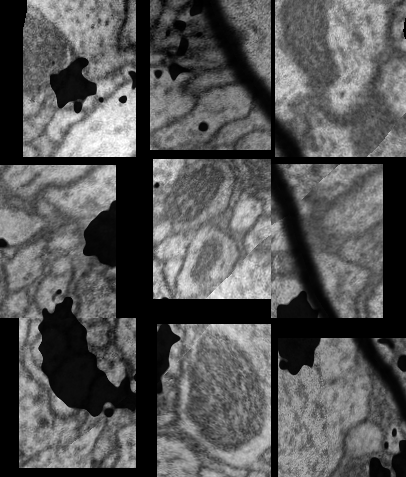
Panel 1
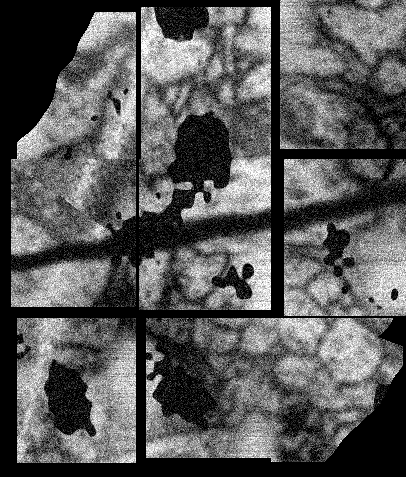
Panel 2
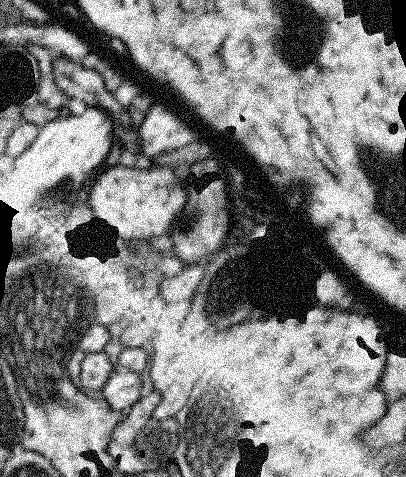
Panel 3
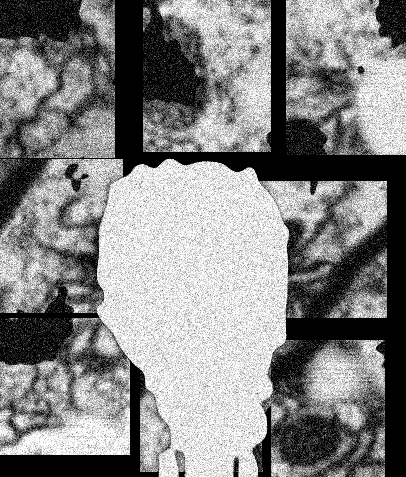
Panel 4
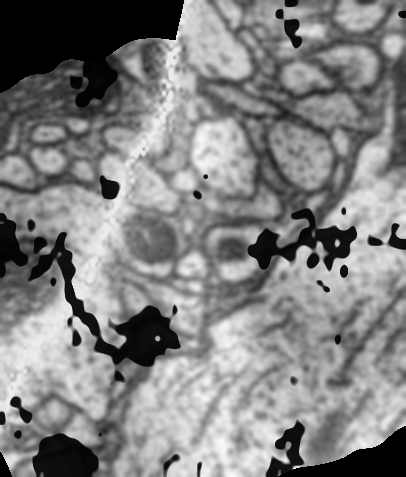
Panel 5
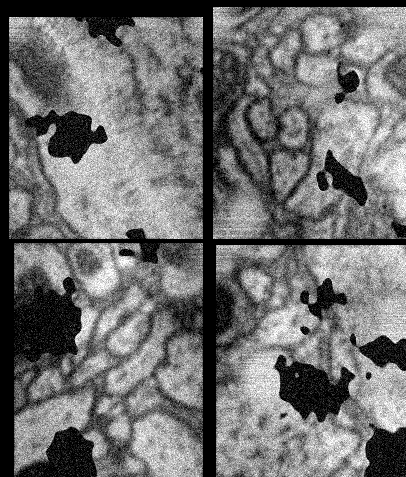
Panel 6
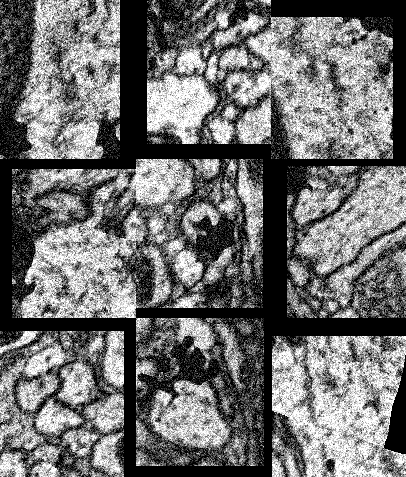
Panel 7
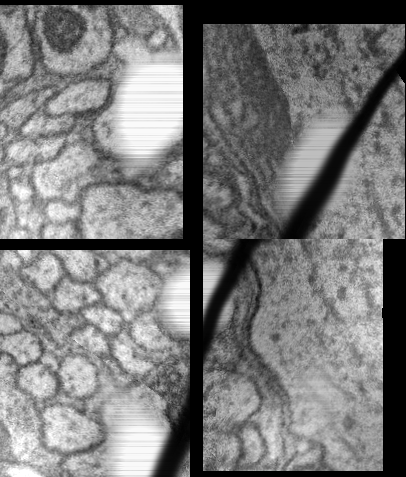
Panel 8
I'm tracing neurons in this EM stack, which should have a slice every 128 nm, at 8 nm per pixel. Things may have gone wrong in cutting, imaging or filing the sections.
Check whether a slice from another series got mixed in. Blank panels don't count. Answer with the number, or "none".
2

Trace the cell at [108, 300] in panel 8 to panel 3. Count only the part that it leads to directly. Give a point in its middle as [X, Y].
[178, 289]

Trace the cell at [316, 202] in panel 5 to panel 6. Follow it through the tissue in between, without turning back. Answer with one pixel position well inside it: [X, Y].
[15, 131]

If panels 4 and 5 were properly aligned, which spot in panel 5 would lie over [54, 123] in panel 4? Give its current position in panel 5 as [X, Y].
[65, 424]

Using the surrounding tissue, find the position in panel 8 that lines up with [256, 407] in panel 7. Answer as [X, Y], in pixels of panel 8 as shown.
[235, 108]

